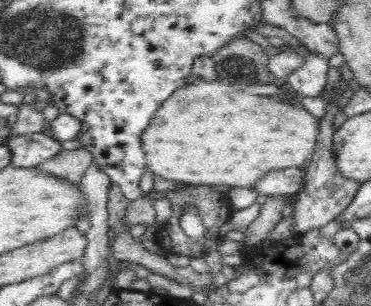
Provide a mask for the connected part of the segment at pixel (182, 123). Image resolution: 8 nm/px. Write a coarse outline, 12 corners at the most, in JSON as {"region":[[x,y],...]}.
{"region":[[225,81],[179,87],[145,169],[226,190],[304,167],[318,118]]}

